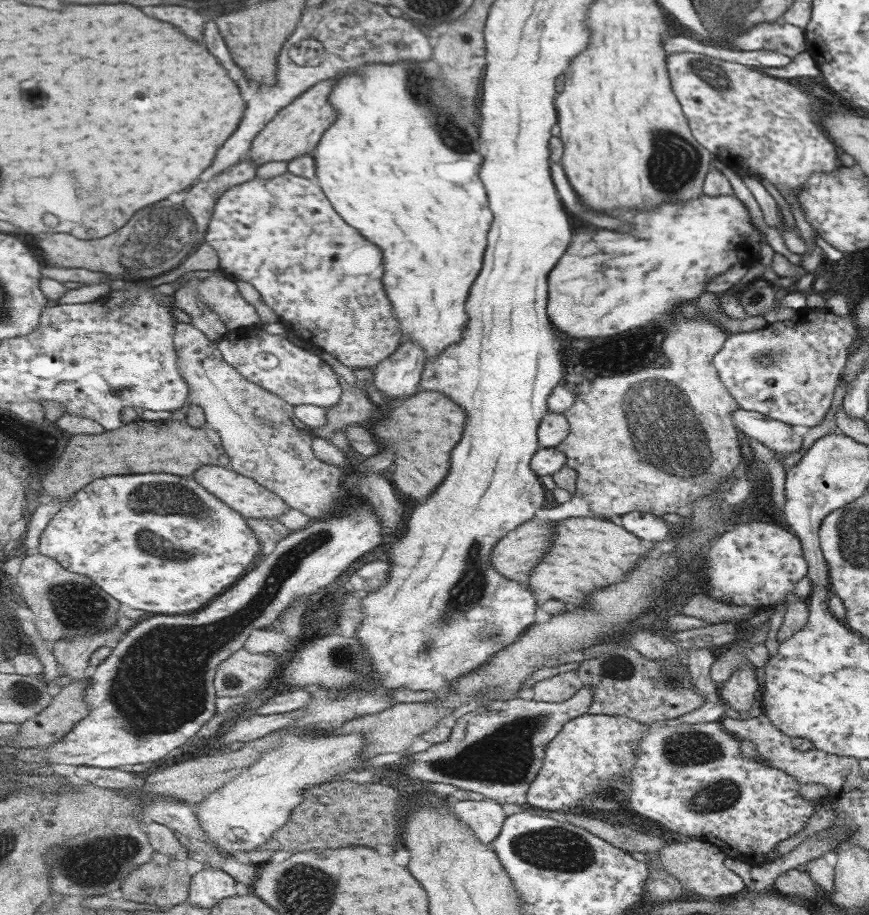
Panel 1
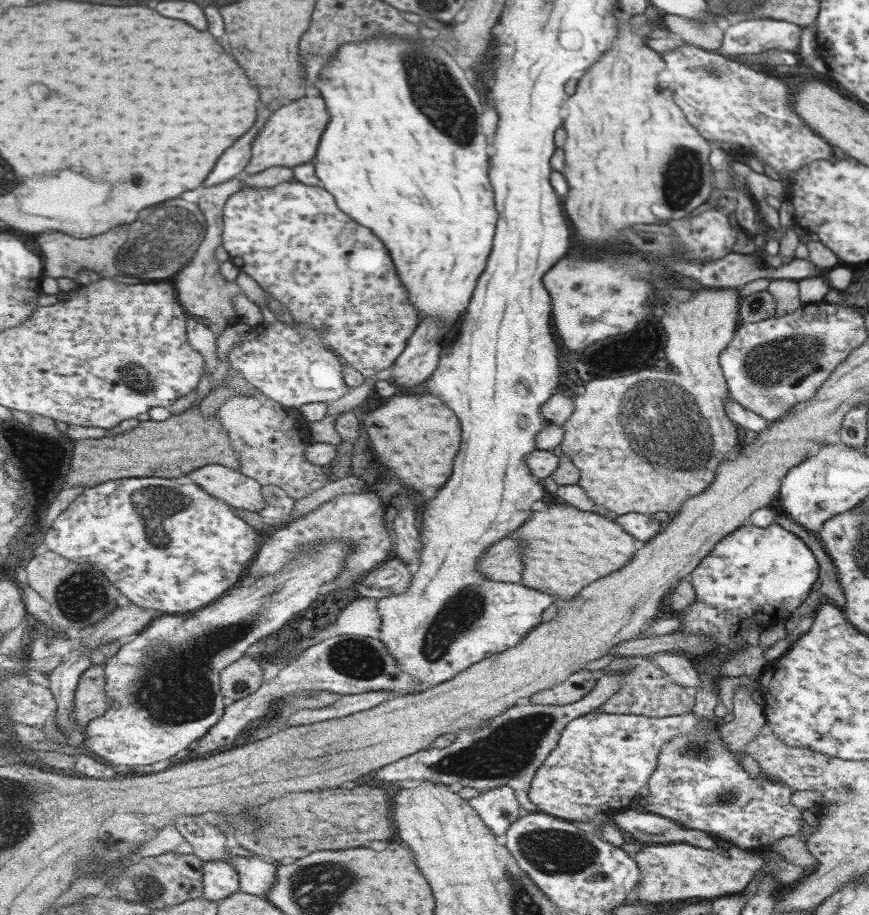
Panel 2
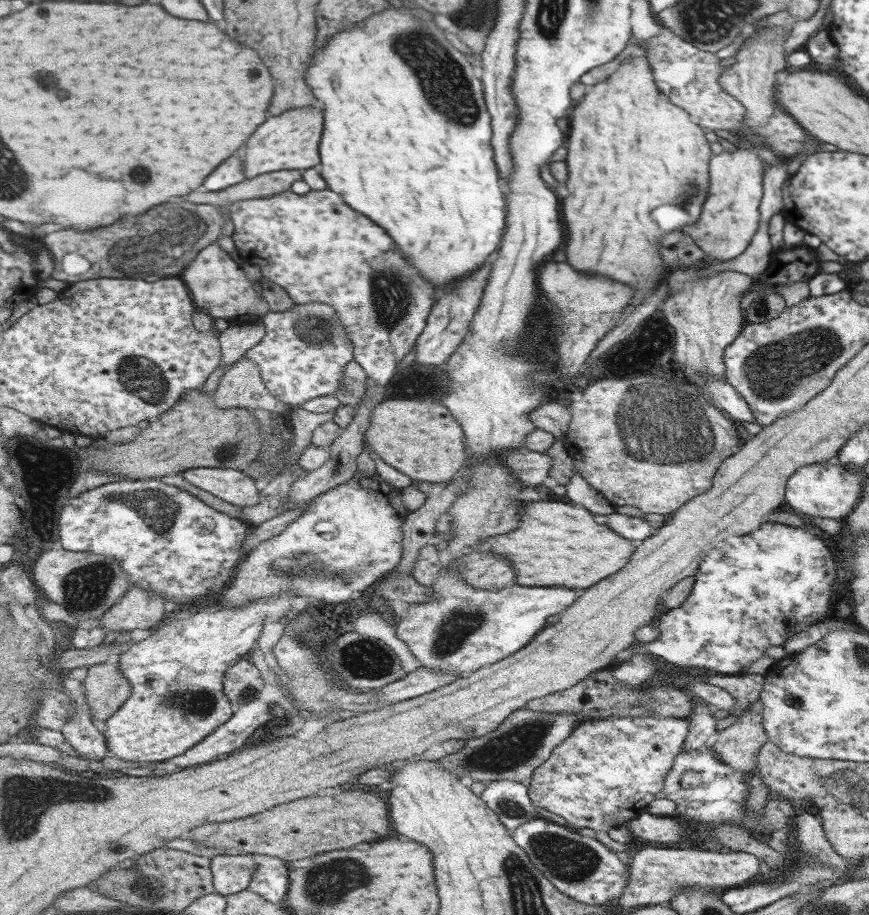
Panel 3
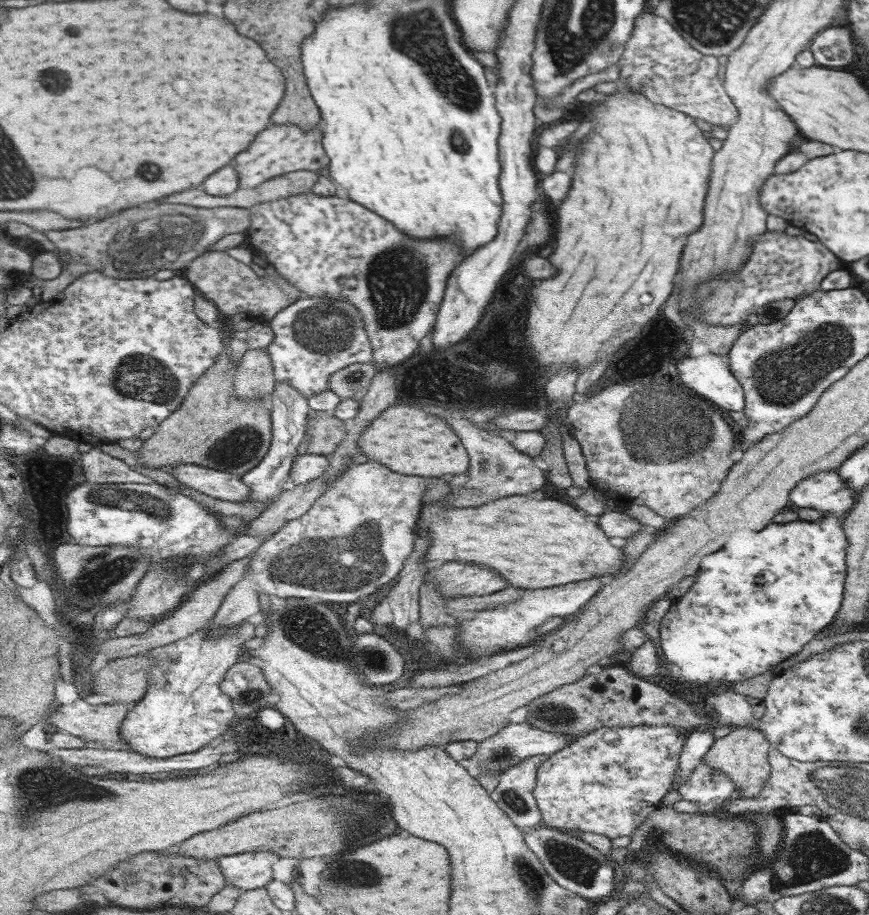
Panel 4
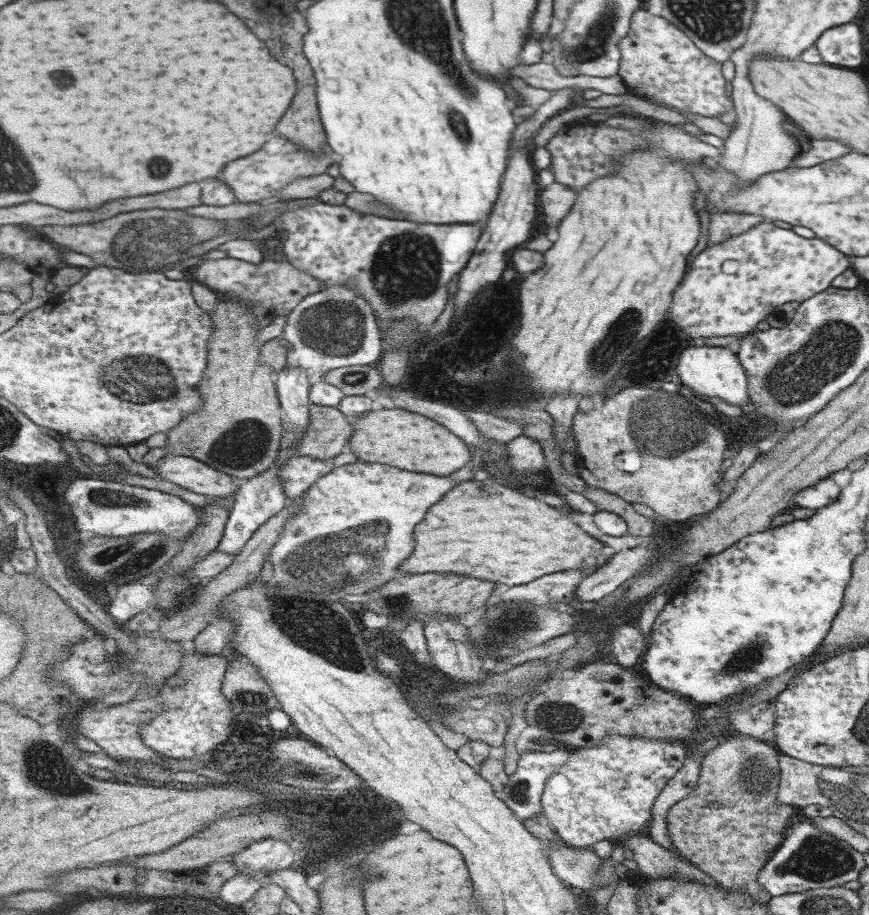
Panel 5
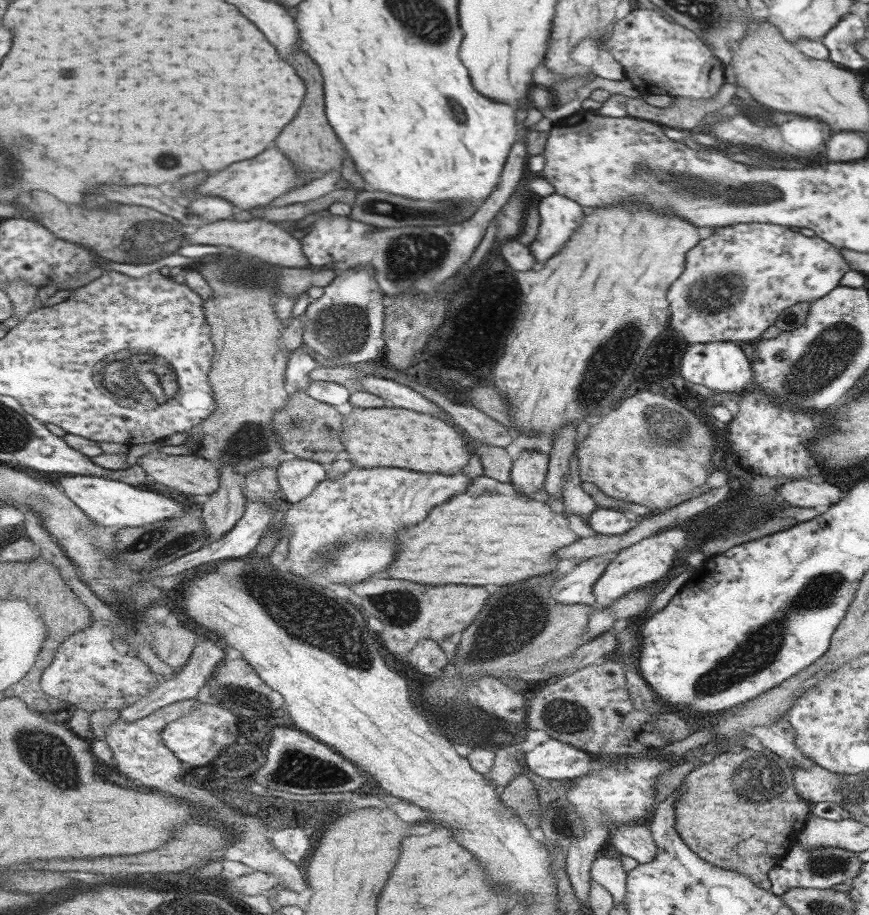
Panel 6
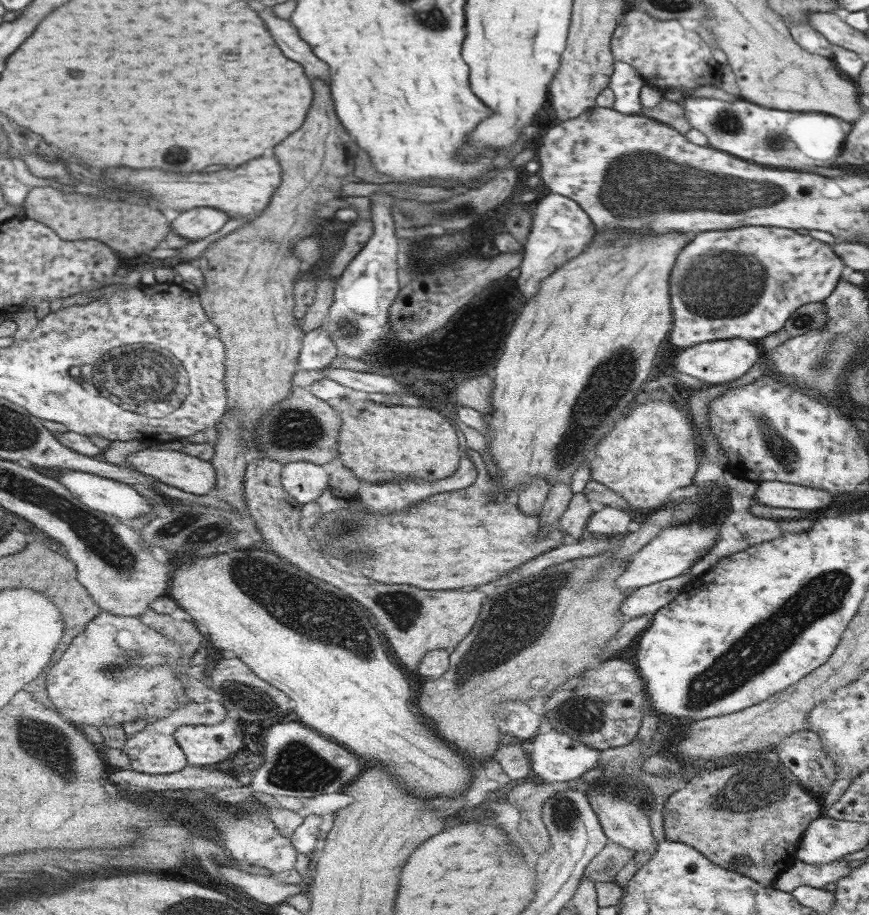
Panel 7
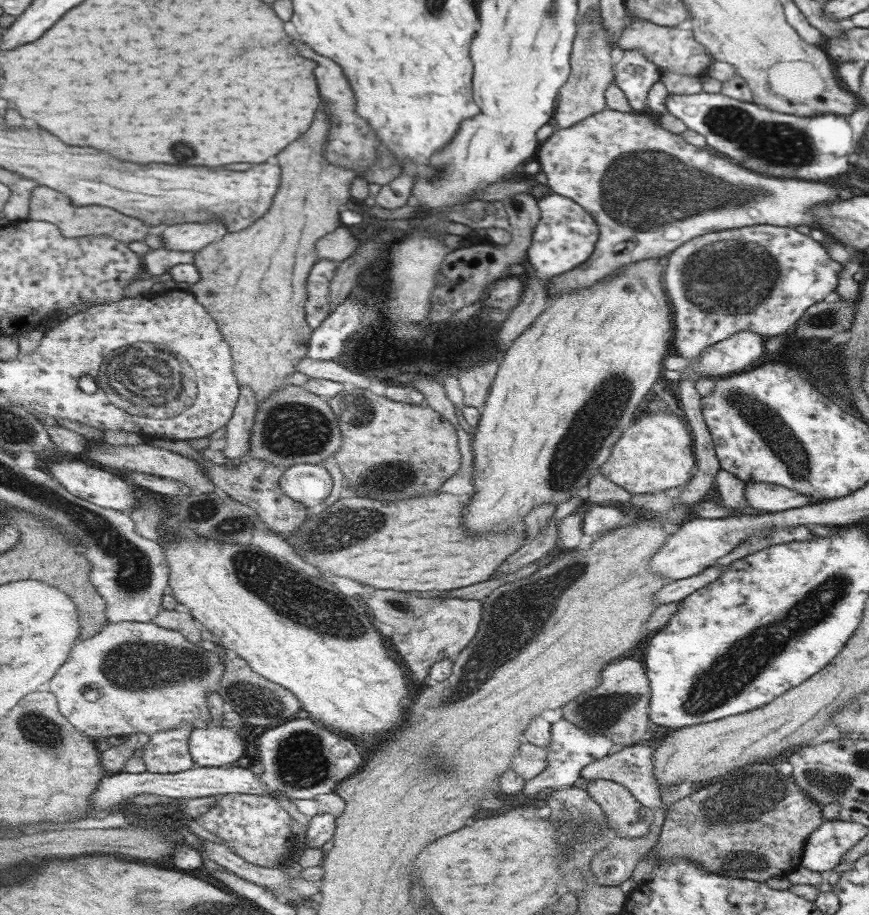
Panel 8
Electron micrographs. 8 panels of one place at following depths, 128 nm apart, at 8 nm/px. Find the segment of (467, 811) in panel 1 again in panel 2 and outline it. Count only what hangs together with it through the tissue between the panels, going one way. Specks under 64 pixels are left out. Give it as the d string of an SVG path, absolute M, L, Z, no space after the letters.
M503 785L480 792L467 802L477 811L477 815L489 830L500 839L509 825L513 825L519 819L520 806L515 793L513 789Z

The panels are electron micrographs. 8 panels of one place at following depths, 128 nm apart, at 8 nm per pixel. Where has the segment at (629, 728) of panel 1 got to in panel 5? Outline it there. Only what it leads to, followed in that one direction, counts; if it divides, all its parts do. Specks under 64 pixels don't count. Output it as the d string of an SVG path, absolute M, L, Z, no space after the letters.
M612 734L601 742L587 748L570 748L568 759L553 774L549 774L544 782L540 795L540 806L547 820L548 828L568 846L574 848L591 848L599 840L631 836L645 826L649 820L649 806L657 800L659 793L667 785L685 762L686 752L676 741L665 738L633 738Z

